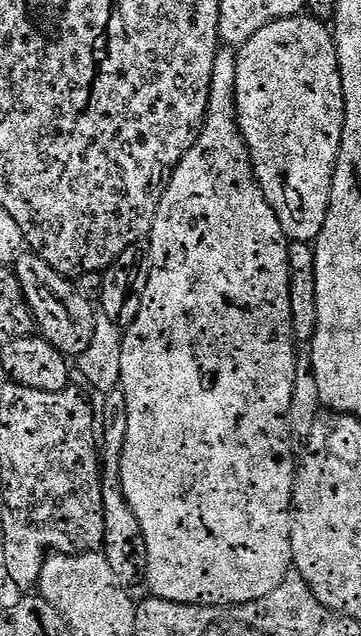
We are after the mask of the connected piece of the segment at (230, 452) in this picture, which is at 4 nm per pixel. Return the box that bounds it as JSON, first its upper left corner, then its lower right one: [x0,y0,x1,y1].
[119,101,298,607]

